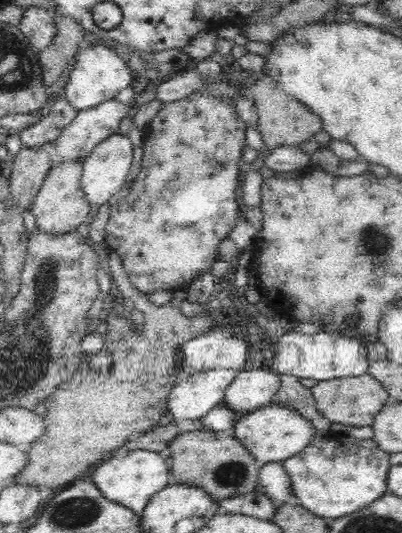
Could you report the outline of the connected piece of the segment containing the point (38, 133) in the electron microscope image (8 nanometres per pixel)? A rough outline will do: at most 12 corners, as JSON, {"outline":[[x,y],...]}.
{"outline":[[52,101],[39,123],[19,133],[21,145],[53,143],[78,110]]}

